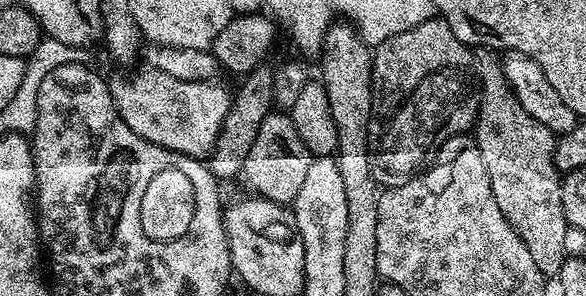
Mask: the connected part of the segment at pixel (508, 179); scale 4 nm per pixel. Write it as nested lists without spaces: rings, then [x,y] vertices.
[[[478,47],[473,54],[480,96],[472,136],[478,144],[480,159],[484,159],[484,171],[488,171],[492,195],[496,195],[500,211],[504,211],[504,219],[508,219],[516,235],[524,239],[524,247],[528,247],[532,263],[536,263],[543,278],[557,278],[568,256],[568,226],[561,207],[560,172],[553,161],[556,134],[544,127],[544,123],[536,123],[536,119],[520,107],[495,50]]]

